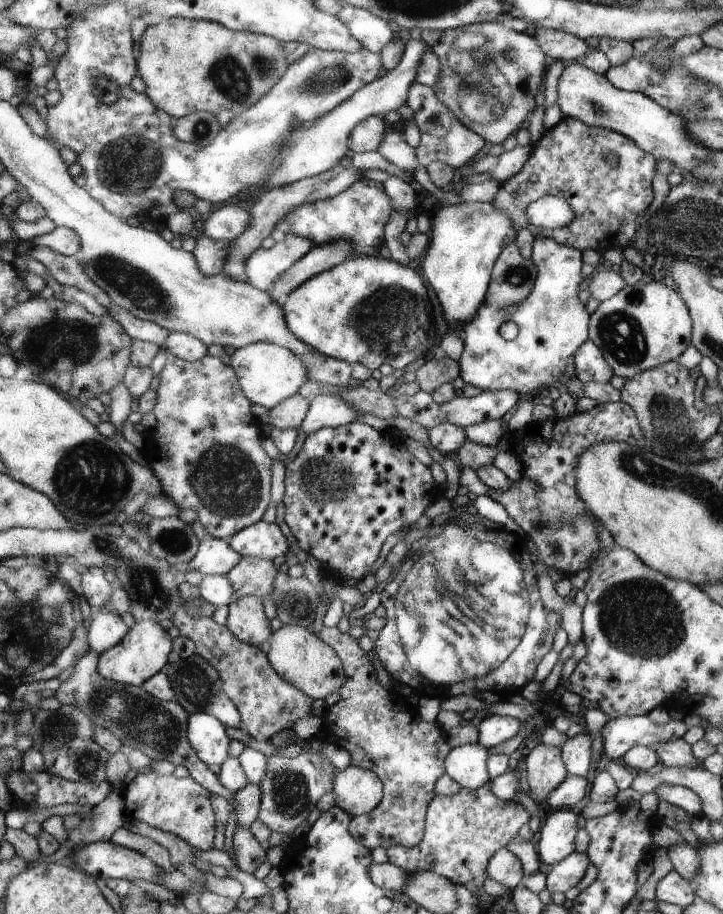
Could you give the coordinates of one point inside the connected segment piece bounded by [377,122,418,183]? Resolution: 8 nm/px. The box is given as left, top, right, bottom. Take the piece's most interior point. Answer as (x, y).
(394, 148)

